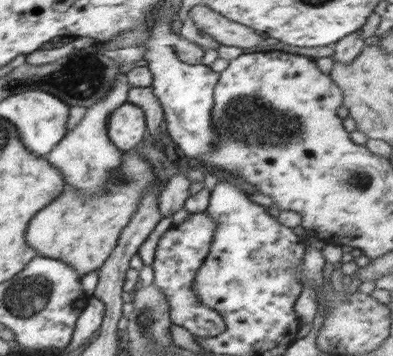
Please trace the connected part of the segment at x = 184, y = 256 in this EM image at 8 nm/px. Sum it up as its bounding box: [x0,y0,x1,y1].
[151,212,226,339]

